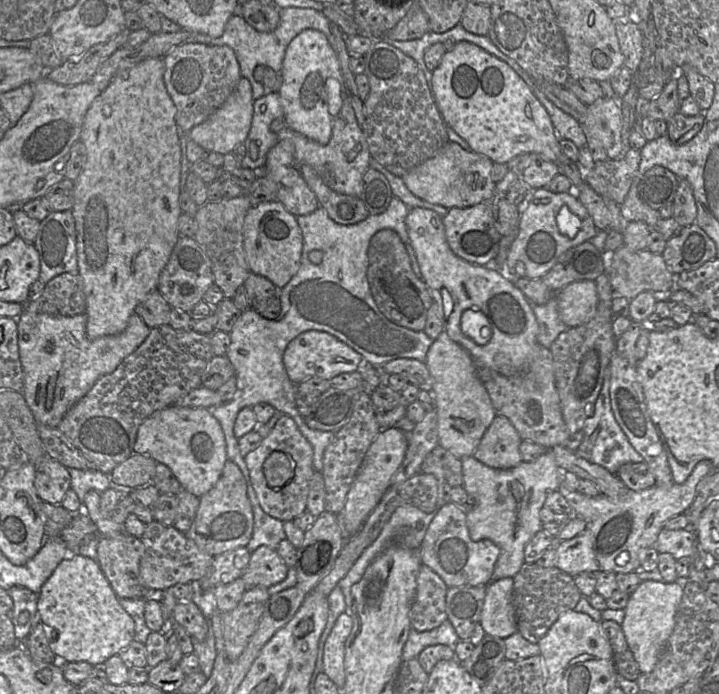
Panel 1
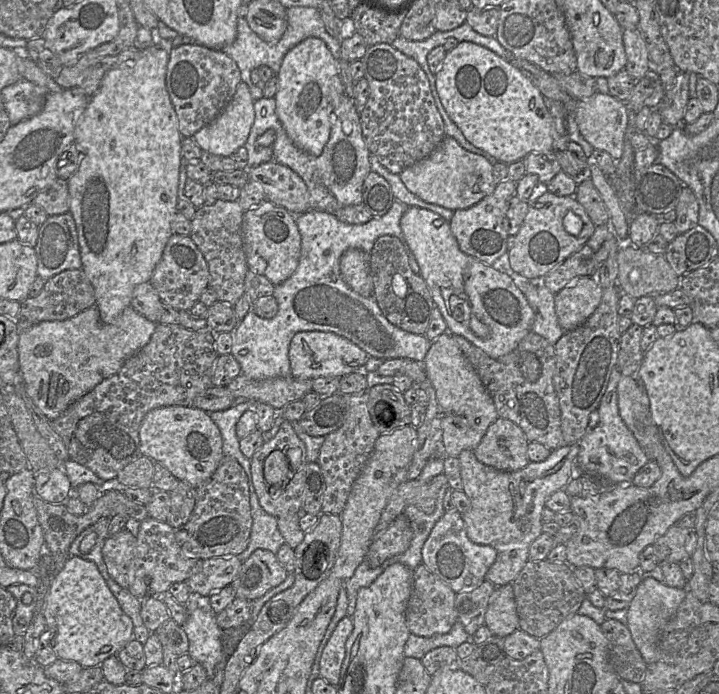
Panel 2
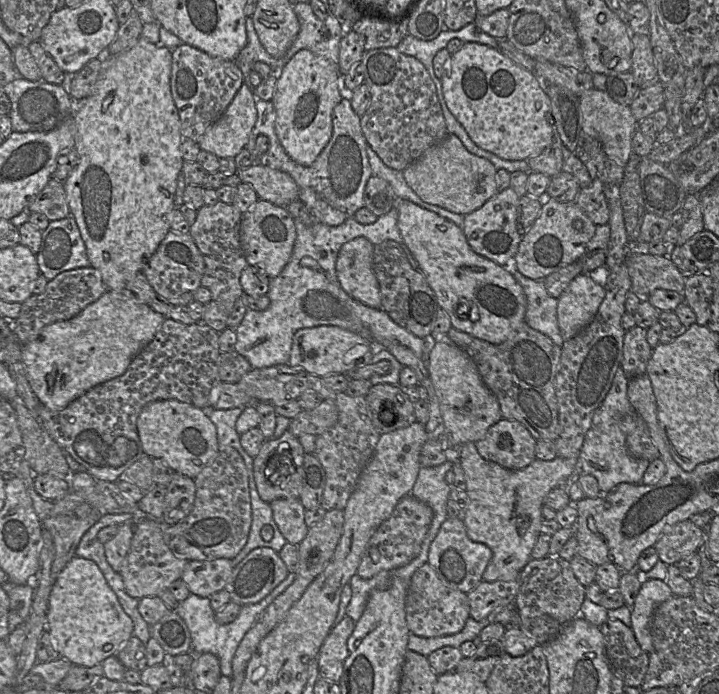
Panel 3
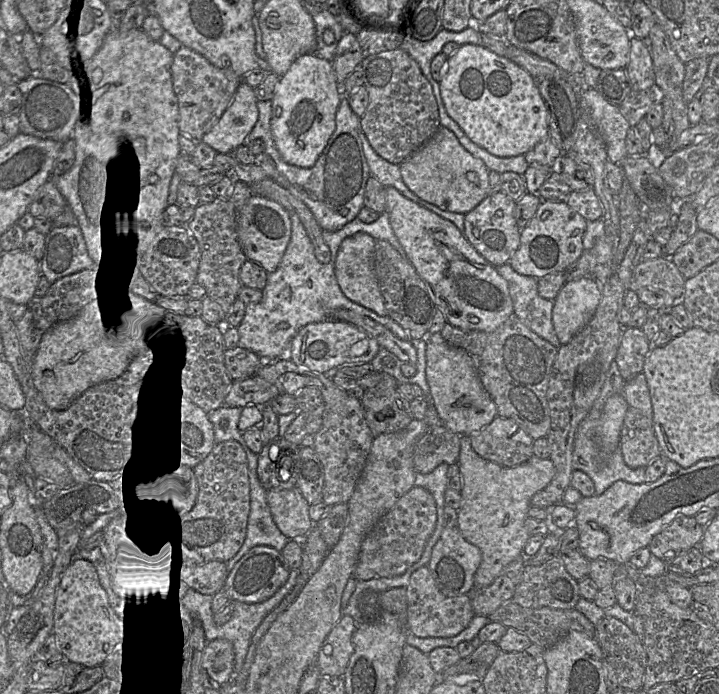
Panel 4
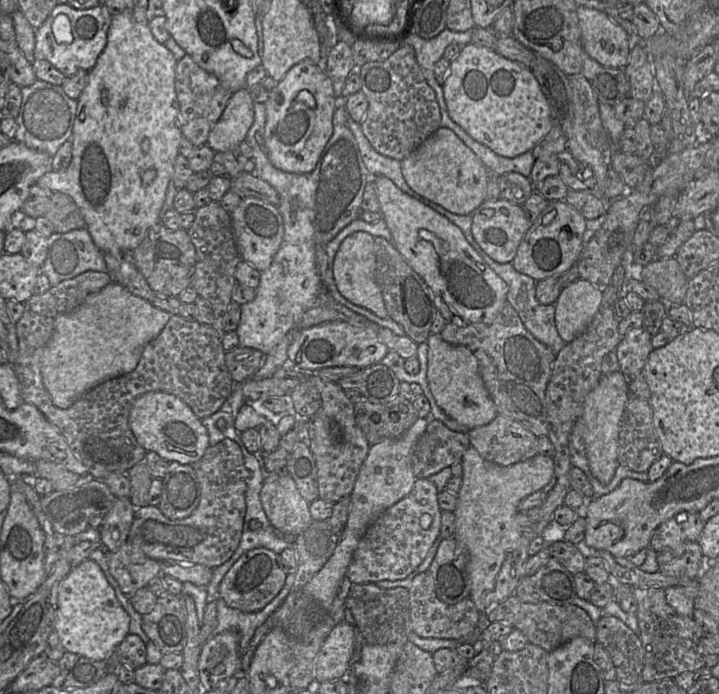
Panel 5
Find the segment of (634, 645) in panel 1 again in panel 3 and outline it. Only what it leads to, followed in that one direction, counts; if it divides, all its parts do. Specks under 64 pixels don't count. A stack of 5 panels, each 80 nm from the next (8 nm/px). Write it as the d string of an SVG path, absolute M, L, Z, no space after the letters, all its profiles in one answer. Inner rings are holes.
M648 579L641 584L631 608L631 629L642 650L652 650L650 623L656 608L674 595L668 585L658 579Z

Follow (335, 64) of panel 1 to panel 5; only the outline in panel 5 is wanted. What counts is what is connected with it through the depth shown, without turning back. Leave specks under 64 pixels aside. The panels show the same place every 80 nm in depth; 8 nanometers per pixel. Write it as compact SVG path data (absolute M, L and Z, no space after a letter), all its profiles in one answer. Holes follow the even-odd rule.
M305 59L294 65L278 82L266 106L265 142L270 162L278 169L290 173L312 172L333 134L333 116L337 108L330 78L322 65ZM308 90L316 101L314 108L297 100L300 91Z

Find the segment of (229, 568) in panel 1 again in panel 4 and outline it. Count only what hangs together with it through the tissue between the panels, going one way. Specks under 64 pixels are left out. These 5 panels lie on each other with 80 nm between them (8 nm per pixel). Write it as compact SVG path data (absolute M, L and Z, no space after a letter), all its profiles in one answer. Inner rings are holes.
M210 561L205 564L182 562L173 563L171 578L180 581L186 589L213 596L217 592L223 590L228 574L226 564L221 561Z

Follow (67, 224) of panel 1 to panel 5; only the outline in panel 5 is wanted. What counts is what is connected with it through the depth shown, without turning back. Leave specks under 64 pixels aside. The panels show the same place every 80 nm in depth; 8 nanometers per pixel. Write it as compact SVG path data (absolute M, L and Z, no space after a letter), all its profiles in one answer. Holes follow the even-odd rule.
M86 228L74 229L66 233L54 232L47 238L47 243L47 256L40 271L48 277L52 286L89 270L108 272L105 263L105 254L94 244Z

